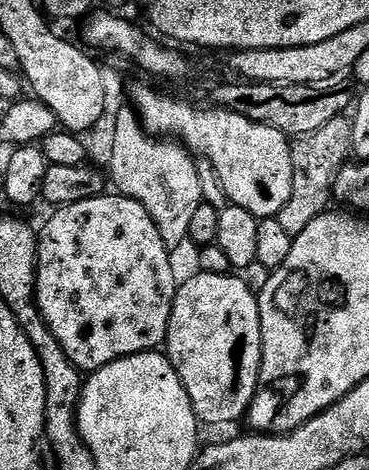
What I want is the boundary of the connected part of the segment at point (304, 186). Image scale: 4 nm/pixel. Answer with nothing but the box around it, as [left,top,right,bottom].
[277,114,352,237]

